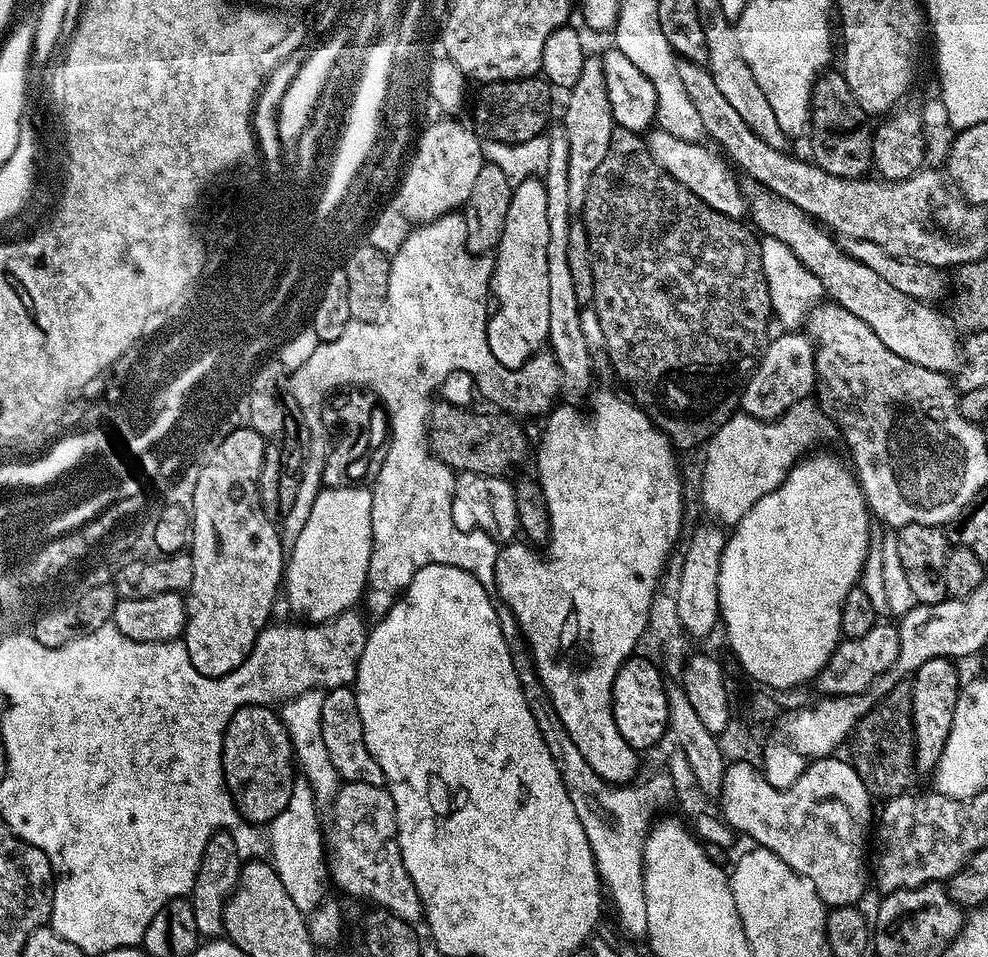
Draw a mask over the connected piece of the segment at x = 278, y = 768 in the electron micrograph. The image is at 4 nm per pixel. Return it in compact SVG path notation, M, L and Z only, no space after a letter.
M248 704L228 717L224 731L222 768L236 807L249 824L263 825L286 810L292 787L298 782L298 772L294 767L292 743L284 728L284 721L271 707Z

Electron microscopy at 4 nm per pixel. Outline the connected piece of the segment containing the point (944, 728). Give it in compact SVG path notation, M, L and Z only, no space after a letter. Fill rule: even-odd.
M946 656L930 658L911 677L912 685L912 729L916 743L916 772L935 773L946 738L950 738L950 726L954 722L954 706L960 697L962 679L956 673L951 659Z

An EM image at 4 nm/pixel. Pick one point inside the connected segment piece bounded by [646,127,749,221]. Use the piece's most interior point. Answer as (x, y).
(708, 175)

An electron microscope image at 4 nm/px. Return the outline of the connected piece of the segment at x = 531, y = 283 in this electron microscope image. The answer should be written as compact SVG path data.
M530 178L513 187L502 238L493 255L489 284L492 309L487 324L488 346L496 360L508 369L518 368L524 357L539 353L548 339L550 309L547 308L545 256L549 222L545 204L546 190L541 179Z

